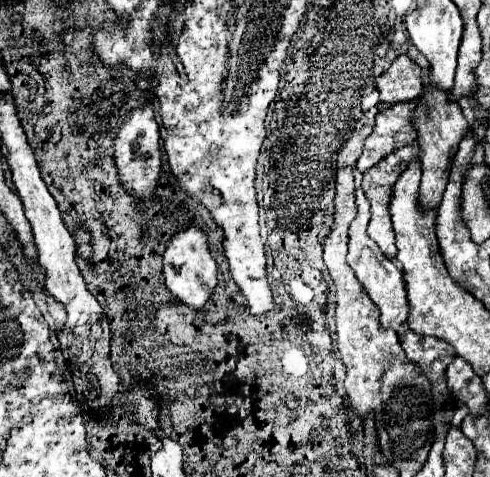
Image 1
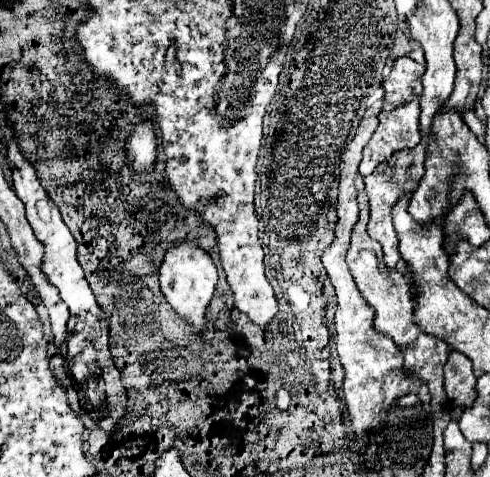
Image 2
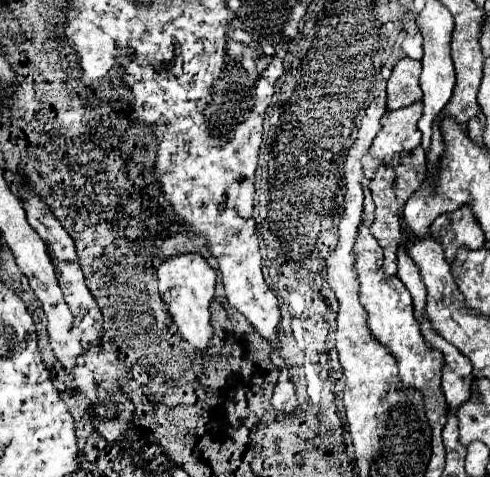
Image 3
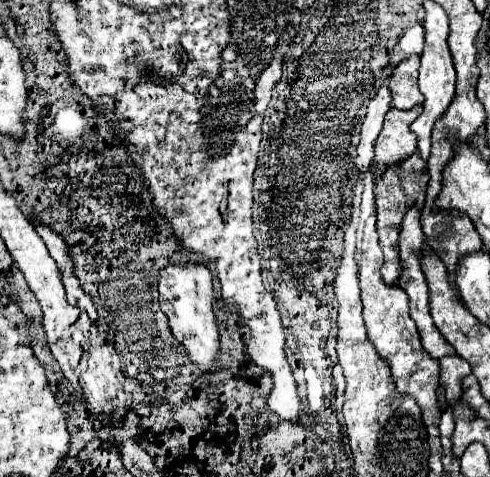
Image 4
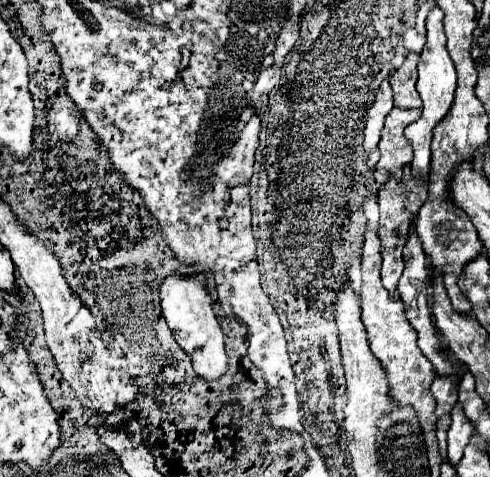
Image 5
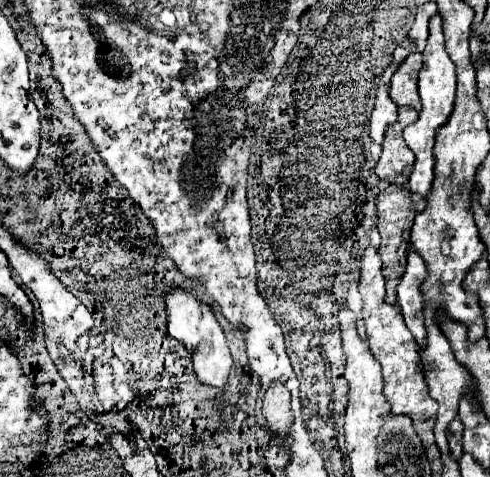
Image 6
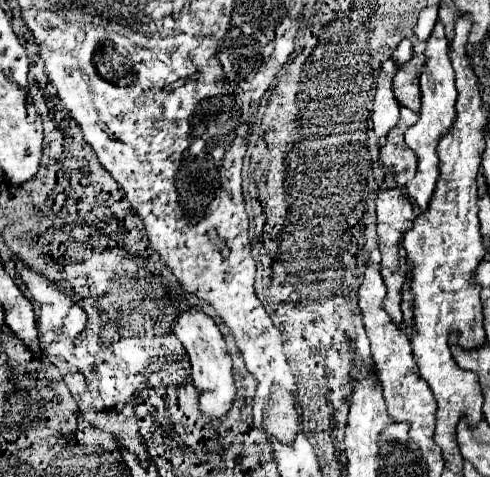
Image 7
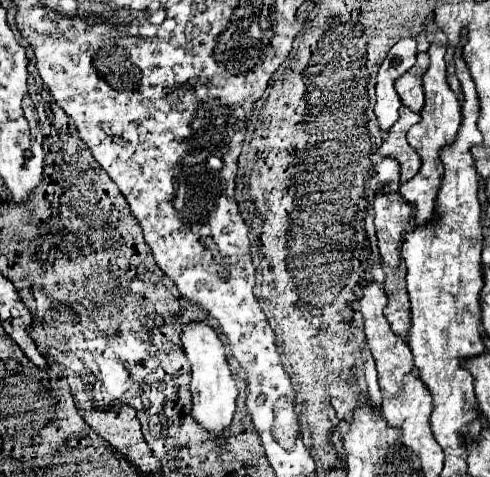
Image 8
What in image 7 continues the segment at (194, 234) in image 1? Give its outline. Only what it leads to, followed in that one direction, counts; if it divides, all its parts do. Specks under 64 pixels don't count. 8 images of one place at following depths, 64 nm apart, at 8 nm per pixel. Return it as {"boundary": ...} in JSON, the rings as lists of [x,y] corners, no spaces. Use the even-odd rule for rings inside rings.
{"boundary":[[[196,310],[184,312],[174,322],[172,330],[188,352],[188,358],[192,364],[192,382],[200,394],[198,396],[200,412],[212,420],[224,418],[236,398],[236,386],[234,386],[234,376],[232,376],[232,360],[226,350],[226,342],[222,338],[222,332],[218,330],[216,322],[210,316],[196,312]]]}

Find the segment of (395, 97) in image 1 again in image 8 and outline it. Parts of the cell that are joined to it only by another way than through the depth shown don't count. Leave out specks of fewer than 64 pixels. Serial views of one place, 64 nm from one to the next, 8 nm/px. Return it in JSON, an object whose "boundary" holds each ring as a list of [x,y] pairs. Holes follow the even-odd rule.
{"boundary":[[[422,52],[422,54],[418,54],[418,62],[396,80],[396,92],[402,100],[402,104],[414,112],[420,112],[424,108],[422,76],[424,76],[424,70],[428,70],[428,64],[430,64],[428,52]]]}

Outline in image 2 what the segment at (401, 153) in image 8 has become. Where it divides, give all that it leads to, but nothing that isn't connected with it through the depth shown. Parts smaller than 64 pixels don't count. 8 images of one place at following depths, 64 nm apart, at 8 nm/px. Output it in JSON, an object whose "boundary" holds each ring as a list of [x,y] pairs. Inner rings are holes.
{"boundary":[[[420,98],[396,110],[380,112],[378,118],[380,126],[376,128],[372,140],[364,148],[360,174],[368,176],[380,162],[388,160],[394,152],[414,148],[422,138],[418,118],[420,118]]]}

